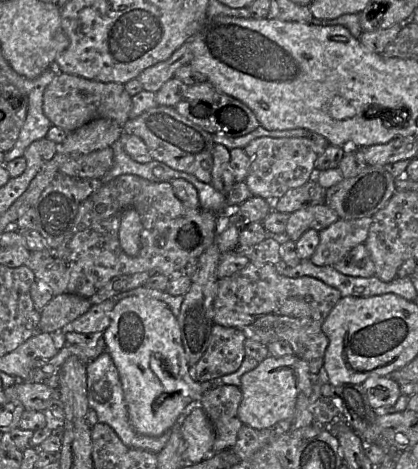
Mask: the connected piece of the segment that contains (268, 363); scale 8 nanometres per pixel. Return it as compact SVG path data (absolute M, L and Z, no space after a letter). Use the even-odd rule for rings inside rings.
M294 354L281 357L269 355L256 368L242 375L240 388L242 400L238 416L243 424L261 430L271 428L294 414L299 394L311 394L312 375L309 364Z

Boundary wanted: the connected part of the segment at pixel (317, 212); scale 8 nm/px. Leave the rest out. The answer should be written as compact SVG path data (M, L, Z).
M326 204L297 210L289 215L285 237L296 242L307 230L321 231L338 219L338 214Z

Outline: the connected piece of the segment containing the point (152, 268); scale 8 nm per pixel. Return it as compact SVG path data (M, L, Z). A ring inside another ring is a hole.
M123 174L120 175L113 180L104 183L101 188L99 188L96 192L94 192L90 197L84 200L78 207L77 215L74 221L73 229L70 235L64 240L64 242L57 248L59 252L62 253L62 256L67 262L68 267L68 285L67 292L79 295L85 298L90 298L93 296L98 290L103 288L111 279L127 274L135 274L141 272L151 272L153 274L162 274L168 277L173 277L179 273L183 273L185 266L188 262L193 258L198 258L210 245L216 242L218 235L216 233L216 224L218 221L218 216L212 212L206 211L204 209L199 208L190 208L185 205L178 197L175 195L173 187L170 182L151 182L142 177L132 175L132 174ZM127 209L135 209L141 218L142 221L142 231L140 234L141 240L141 248L139 253L134 256L128 256L121 248L119 242L119 227L120 227L120 218L122 213Z

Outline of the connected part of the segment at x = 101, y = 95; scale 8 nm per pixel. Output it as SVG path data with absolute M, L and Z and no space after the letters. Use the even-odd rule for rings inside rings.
M58 73L46 87L43 96L43 113L55 125L72 132L96 119L111 119L123 126L129 119L132 96L121 83L103 83L84 77Z

